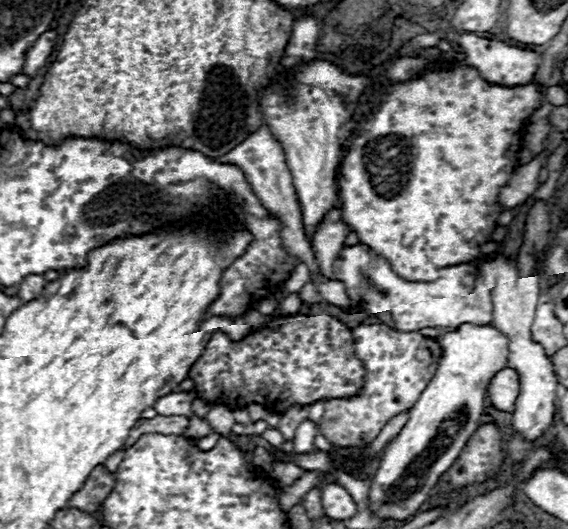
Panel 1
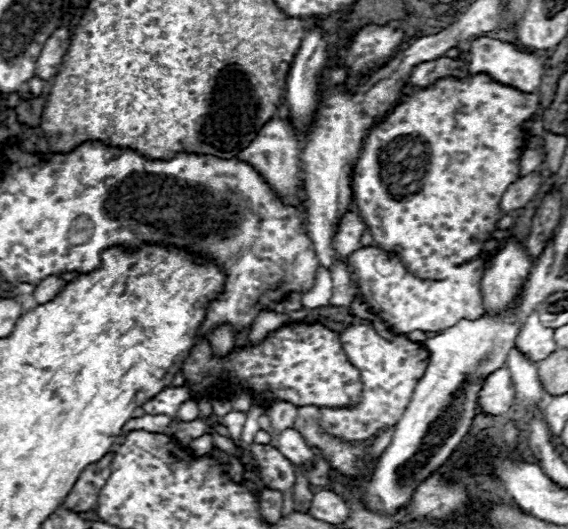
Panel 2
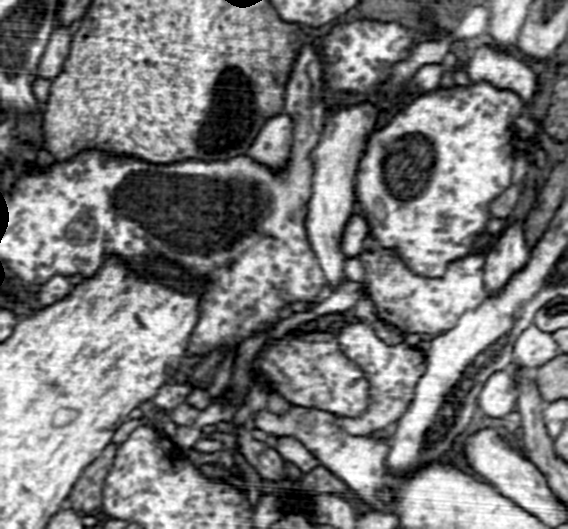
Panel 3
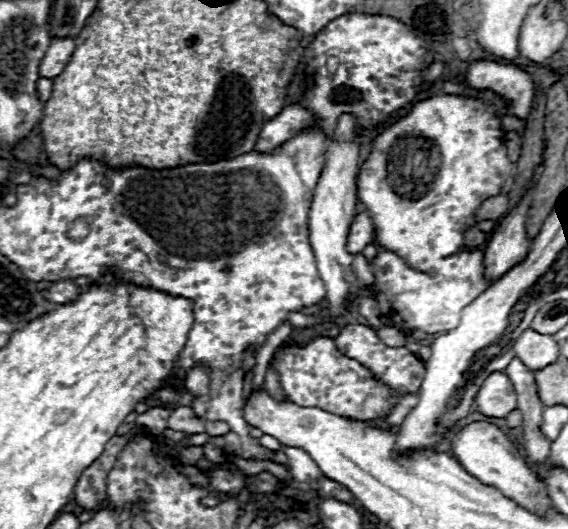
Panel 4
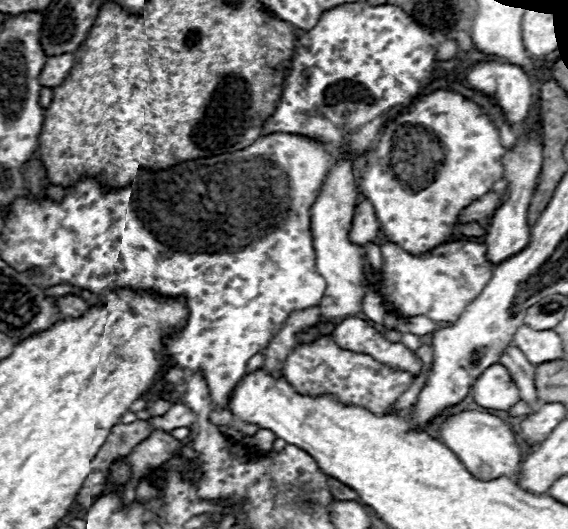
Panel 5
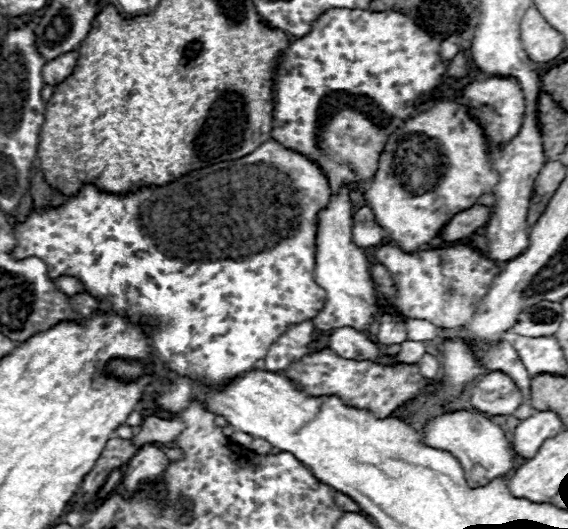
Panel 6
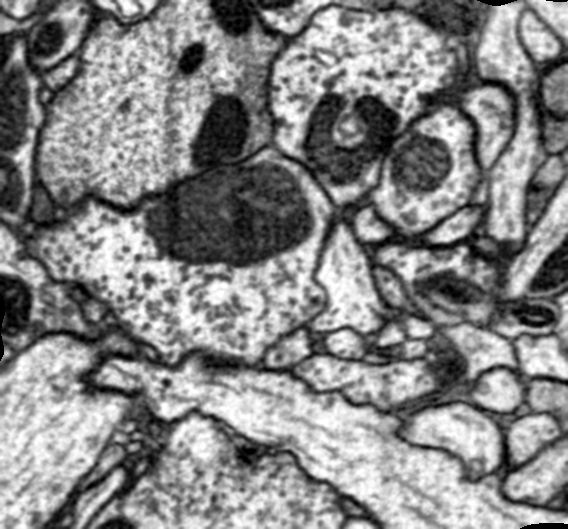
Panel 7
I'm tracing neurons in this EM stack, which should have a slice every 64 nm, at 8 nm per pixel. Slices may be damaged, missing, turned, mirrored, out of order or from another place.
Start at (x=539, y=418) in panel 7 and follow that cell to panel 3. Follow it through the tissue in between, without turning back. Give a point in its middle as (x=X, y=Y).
(x=556, y=413)

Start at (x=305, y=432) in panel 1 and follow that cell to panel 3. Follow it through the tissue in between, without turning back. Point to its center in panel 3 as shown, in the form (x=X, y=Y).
(x=295, y=451)

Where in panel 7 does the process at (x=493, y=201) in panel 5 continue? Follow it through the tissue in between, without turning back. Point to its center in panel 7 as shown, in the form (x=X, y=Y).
(x=452, y=230)

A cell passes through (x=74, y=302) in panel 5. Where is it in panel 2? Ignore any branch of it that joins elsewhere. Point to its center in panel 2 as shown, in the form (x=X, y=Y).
(x=45, y=292)

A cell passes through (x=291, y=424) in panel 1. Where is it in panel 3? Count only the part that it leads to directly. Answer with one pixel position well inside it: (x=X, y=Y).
(x=277, y=405)

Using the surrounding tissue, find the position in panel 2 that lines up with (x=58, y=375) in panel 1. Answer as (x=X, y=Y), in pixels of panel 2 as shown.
(x=48, y=376)

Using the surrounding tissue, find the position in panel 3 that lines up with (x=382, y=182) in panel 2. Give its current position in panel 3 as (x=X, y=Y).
(x=382, y=182)

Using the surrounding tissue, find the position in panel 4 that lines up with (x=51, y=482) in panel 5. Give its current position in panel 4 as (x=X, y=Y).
(x=51, y=475)

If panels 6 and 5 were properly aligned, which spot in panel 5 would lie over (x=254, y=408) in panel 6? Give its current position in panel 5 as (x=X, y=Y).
(x=254, y=401)

